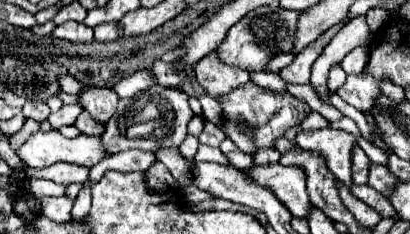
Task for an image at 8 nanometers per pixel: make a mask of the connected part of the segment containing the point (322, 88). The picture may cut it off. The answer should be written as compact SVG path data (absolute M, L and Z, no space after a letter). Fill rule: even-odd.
M355 16L323 48L321 56L315 60L315 66L311 70L311 84L313 84L315 92L323 102L329 102L327 100L327 74L329 74L329 68L333 64L341 62L343 56L349 50L353 50L357 46L369 46L371 38L373 38L373 32L369 30L369 26L365 22L365 16Z

